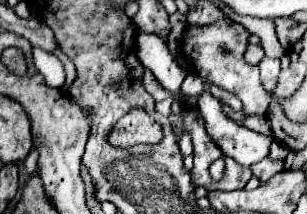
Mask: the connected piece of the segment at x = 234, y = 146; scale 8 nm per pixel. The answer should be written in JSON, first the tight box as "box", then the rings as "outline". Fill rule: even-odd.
{"box":[198,90,274,166],"outline":[[[204,90],[198,96],[198,110],[206,122],[208,134],[216,140],[222,152],[234,158],[240,166],[252,166],[264,160],[270,152],[270,144],[274,142],[272,136],[256,134],[244,126],[232,122],[224,112],[220,102]]]}

